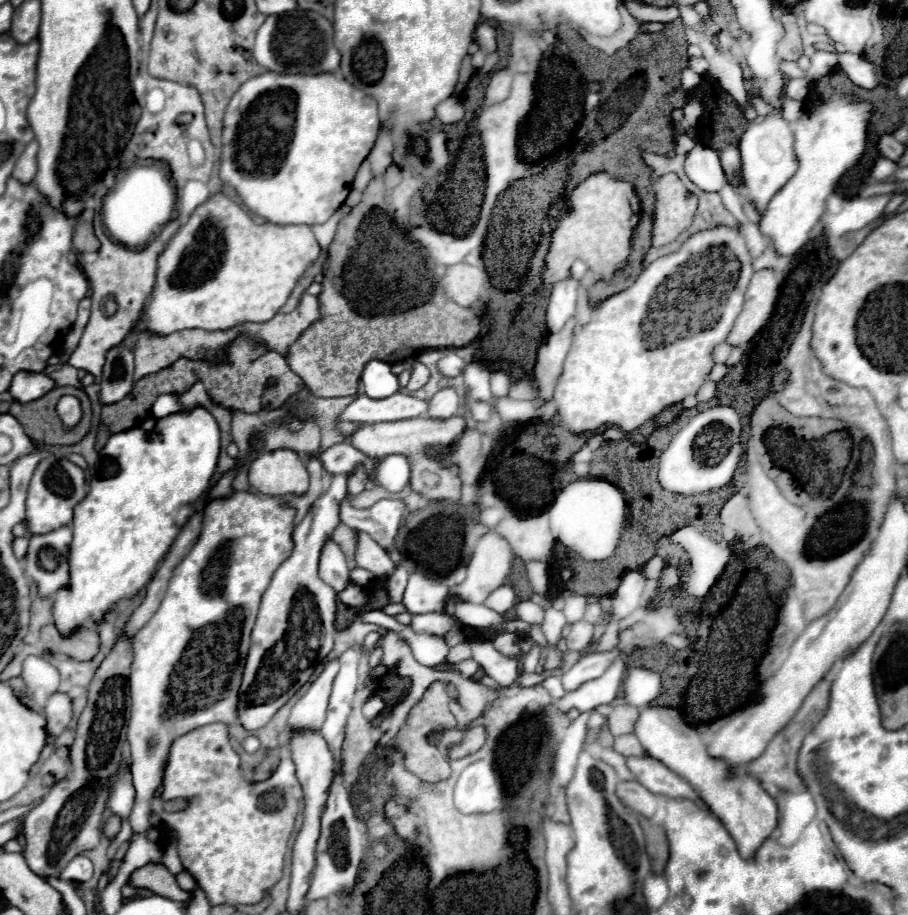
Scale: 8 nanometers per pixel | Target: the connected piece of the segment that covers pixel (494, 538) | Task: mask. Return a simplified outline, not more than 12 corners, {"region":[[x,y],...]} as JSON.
{"region":[[488,530],[468,562],[466,580],[454,590],[482,604],[504,584],[512,548]]}

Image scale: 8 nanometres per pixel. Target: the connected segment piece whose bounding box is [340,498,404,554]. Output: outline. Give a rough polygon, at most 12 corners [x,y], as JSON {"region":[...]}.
{"region":[[402,500],[366,510],[340,502],[340,520],[368,532],[388,554],[402,518]]}

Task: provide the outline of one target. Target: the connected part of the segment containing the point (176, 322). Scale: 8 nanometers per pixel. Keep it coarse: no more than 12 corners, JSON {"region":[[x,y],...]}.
{"region":[[212,194],[158,256],[132,332],[266,322],[318,258],[309,224]]}

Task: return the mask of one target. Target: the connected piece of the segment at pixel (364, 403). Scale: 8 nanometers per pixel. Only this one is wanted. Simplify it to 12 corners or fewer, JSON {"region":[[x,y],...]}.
{"region":[[396,392],[384,400],[360,394],[340,416],[354,422],[418,418],[426,400]]}

